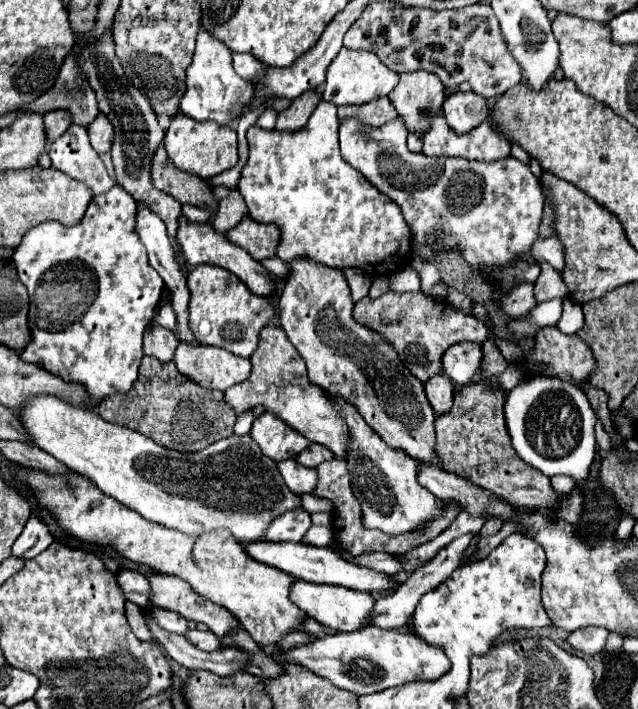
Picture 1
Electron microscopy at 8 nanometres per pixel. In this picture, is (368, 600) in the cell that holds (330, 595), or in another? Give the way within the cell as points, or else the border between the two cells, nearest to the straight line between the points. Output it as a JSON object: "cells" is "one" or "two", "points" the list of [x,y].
{"cells":"one","points":[[349,601]]}

